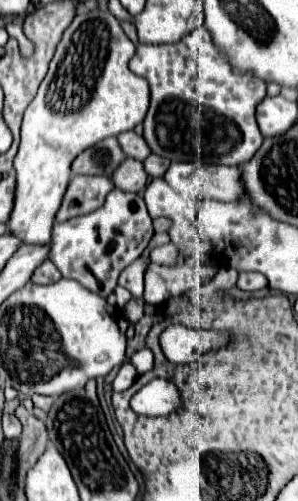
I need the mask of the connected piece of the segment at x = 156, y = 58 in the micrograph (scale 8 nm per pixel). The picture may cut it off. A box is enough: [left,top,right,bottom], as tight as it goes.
[130,26,266,166]

